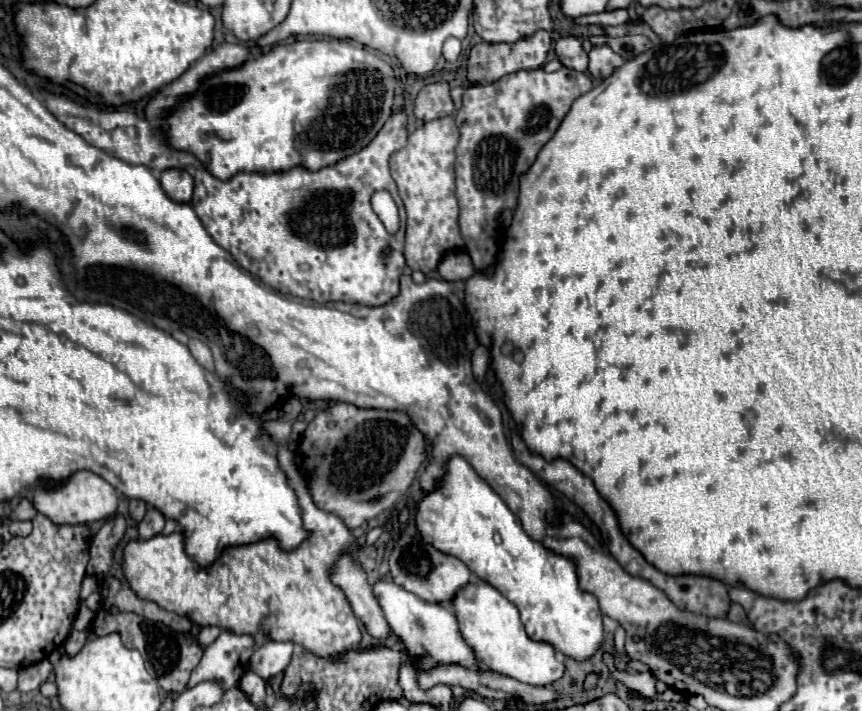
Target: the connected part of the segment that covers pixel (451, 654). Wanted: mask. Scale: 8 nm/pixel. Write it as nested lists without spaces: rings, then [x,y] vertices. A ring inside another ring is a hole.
[[[376,581],[372,585],[372,591],[384,611],[386,621],[392,627],[392,633],[404,641],[406,651],[410,655],[422,657],[420,667],[428,669],[438,663],[460,663],[464,667],[478,669],[476,655],[474,655],[472,647],[460,637],[456,617],[446,603],[428,603],[428,601],[416,597],[414,593],[406,591],[404,587],[396,585],[394,581]]]

